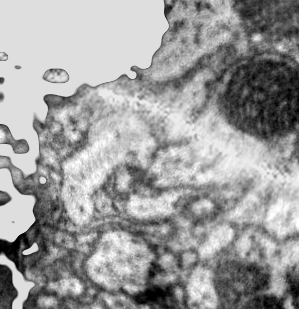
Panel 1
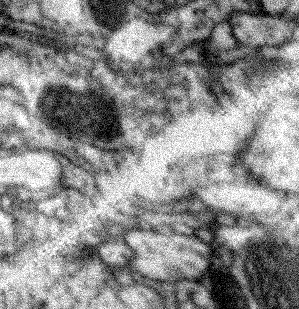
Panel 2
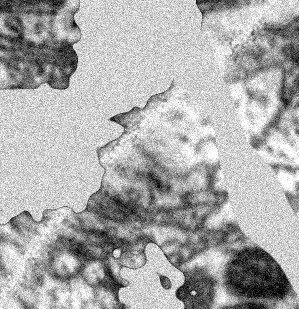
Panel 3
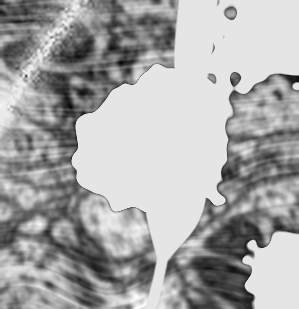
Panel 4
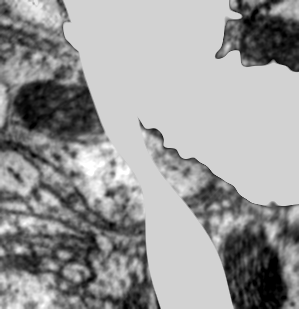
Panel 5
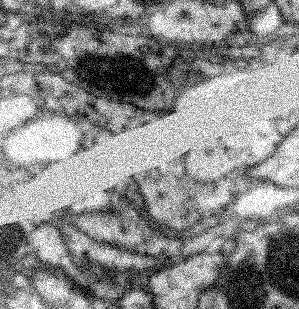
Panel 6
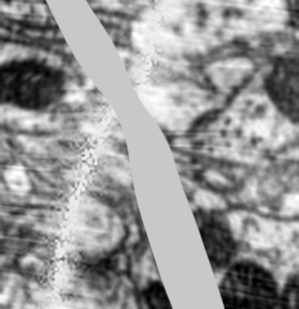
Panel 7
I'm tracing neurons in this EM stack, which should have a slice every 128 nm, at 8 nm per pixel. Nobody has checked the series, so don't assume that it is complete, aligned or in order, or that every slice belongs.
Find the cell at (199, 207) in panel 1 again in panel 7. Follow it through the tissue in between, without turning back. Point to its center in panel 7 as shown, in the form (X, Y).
(212, 176)

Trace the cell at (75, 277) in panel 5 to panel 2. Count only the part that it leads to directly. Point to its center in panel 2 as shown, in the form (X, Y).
(113, 254)

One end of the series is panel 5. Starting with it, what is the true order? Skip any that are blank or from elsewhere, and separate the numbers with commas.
5, 2, 6, 3, 4, 7, 1

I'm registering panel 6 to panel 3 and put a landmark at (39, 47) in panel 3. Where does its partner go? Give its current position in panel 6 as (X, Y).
(61, 7)

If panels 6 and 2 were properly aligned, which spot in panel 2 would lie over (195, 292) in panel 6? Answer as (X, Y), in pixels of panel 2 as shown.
(168, 260)

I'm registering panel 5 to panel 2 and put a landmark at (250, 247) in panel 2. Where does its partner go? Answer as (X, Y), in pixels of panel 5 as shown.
(233, 232)

